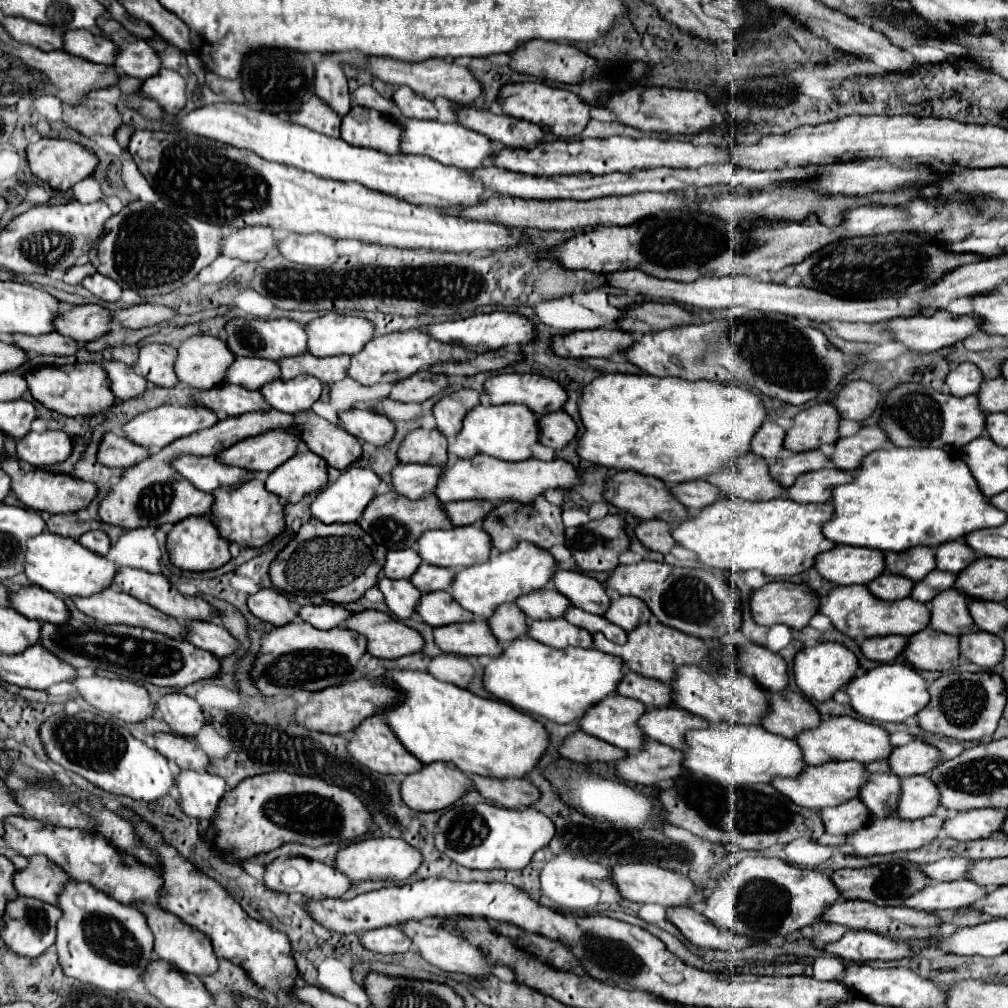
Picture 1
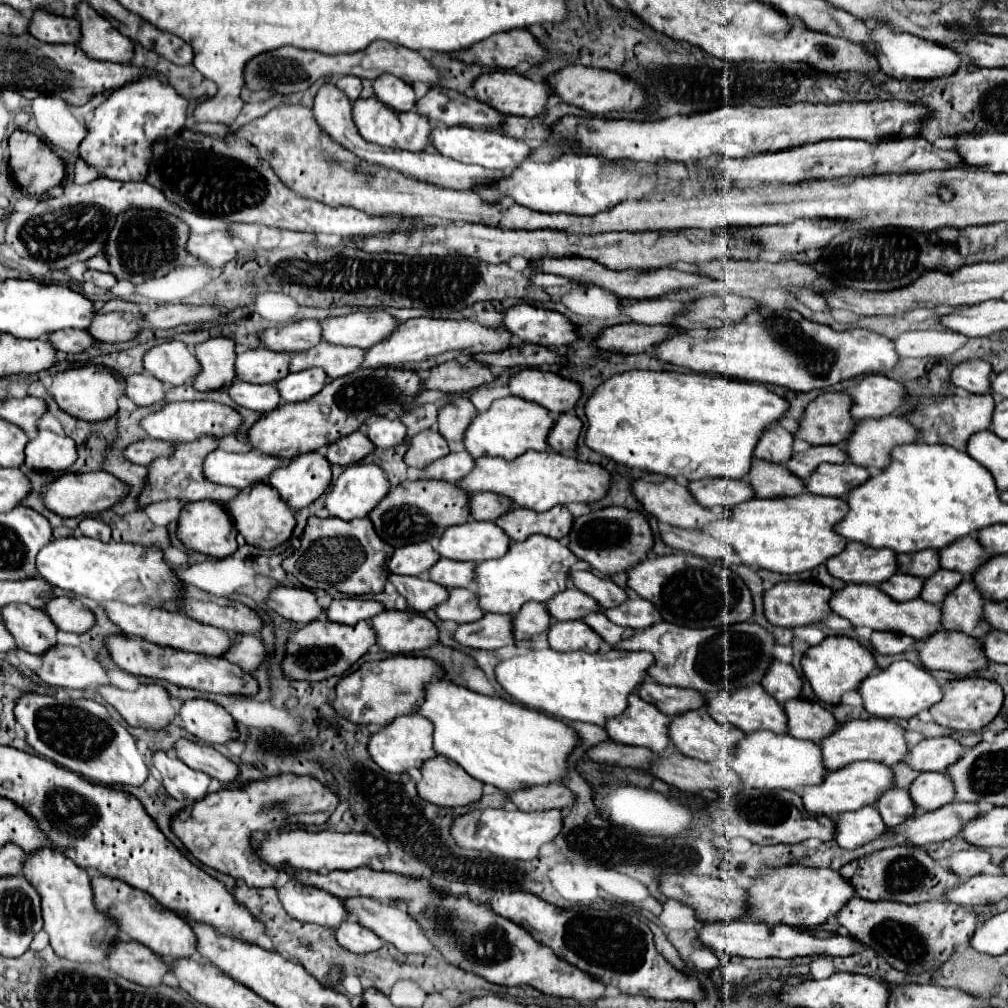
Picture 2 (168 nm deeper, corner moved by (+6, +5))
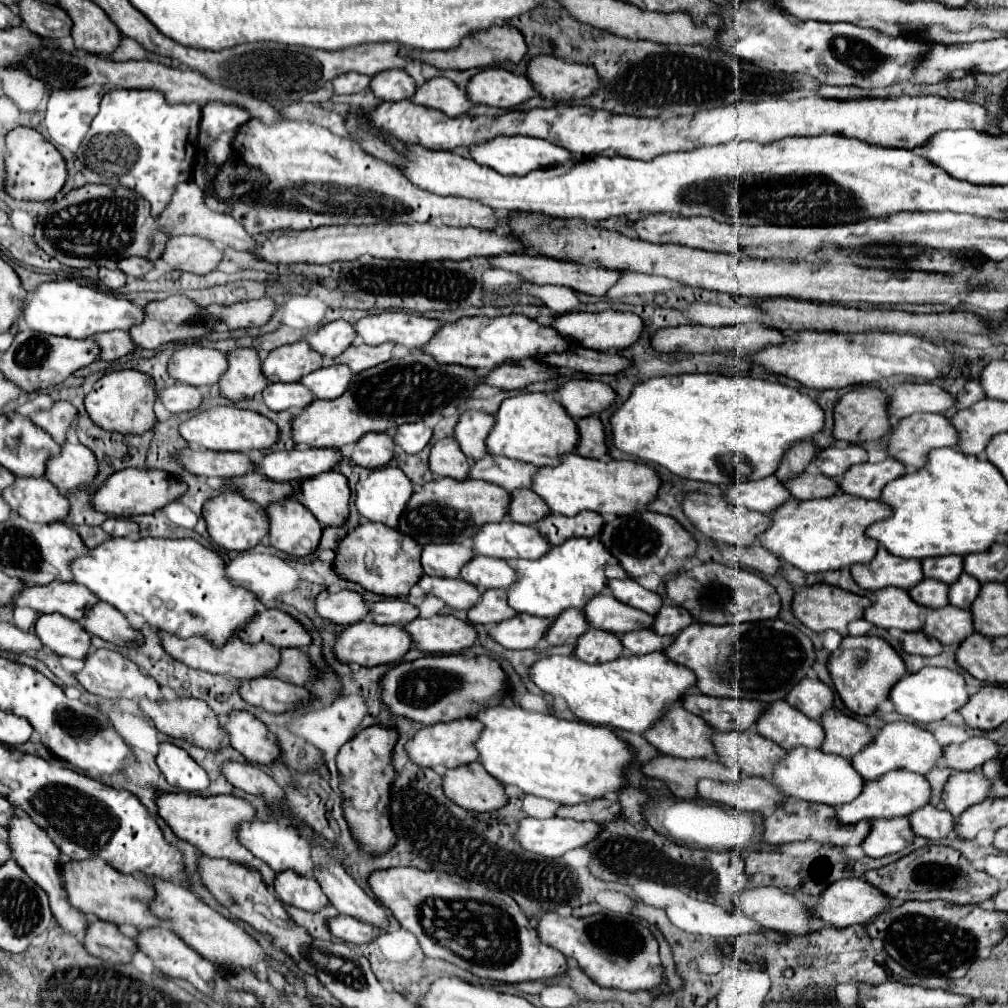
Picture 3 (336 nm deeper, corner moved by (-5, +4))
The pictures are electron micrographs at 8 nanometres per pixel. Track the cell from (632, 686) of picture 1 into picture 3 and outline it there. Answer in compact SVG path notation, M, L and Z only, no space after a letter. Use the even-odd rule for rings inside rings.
M701 692L687 694L683 698L683 708L707 720L719 732L725 730L749 730L763 716L767 708L763 702L755 700L731 700L731 698L713 698Z

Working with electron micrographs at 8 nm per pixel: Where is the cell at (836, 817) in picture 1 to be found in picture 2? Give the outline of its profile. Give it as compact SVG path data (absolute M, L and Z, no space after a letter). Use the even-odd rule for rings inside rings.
M864 807L860 811L848 811L834 815L834 841L844 849L856 849L880 837L884 833L884 821L876 807Z

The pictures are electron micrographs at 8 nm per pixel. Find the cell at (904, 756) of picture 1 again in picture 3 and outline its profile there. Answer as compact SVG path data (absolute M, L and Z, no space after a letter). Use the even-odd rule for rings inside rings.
M973 736L963 744L947 746L943 754L943 764L955 770L975 770L981 768L987 760L993 760L997 754L999 744L983 736Z

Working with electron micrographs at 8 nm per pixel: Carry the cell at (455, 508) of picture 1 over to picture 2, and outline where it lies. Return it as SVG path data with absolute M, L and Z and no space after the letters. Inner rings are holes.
M484 491L484 493L470 495L468 507L470 507L470 517L472 519L476 519L476 521L494 521L512 507L512 501L506 499L504 495Z

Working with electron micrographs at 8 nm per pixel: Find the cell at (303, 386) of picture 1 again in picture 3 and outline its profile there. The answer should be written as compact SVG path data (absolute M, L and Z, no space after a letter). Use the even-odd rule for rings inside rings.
M331 364L303 376L301 382L315 394L315 398L333 400L349 388L351 378L353 372L347 368L347 364Z

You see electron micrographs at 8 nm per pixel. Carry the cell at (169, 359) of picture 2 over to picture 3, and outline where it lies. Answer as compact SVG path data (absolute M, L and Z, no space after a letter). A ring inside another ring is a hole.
M199 344L181 346L169 360L169 374L191 386L217 384L223 372L227 372L227 354Z

